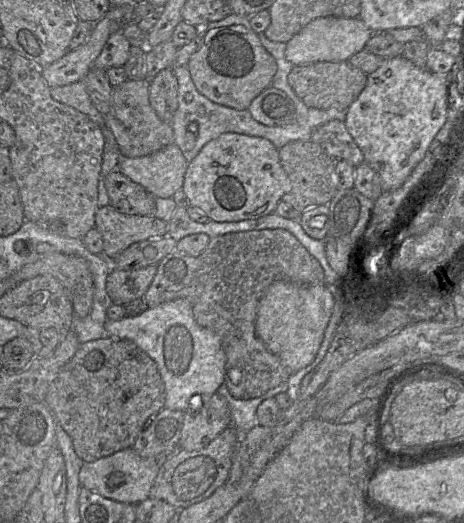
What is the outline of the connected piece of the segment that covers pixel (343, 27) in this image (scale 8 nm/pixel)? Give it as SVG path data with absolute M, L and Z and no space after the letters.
M320 17L308 23L286 43L285 57L294 66L348 61L365 48L372 34L359 17Z

